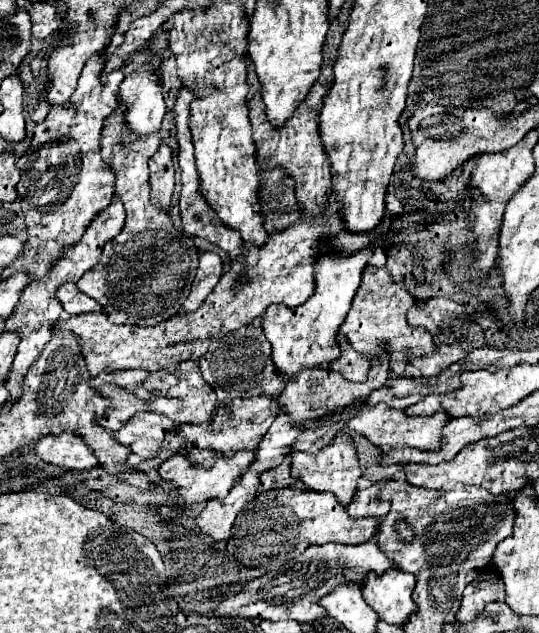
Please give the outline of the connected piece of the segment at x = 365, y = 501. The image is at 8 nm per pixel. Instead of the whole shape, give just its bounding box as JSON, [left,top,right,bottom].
[348,481,390,519]

